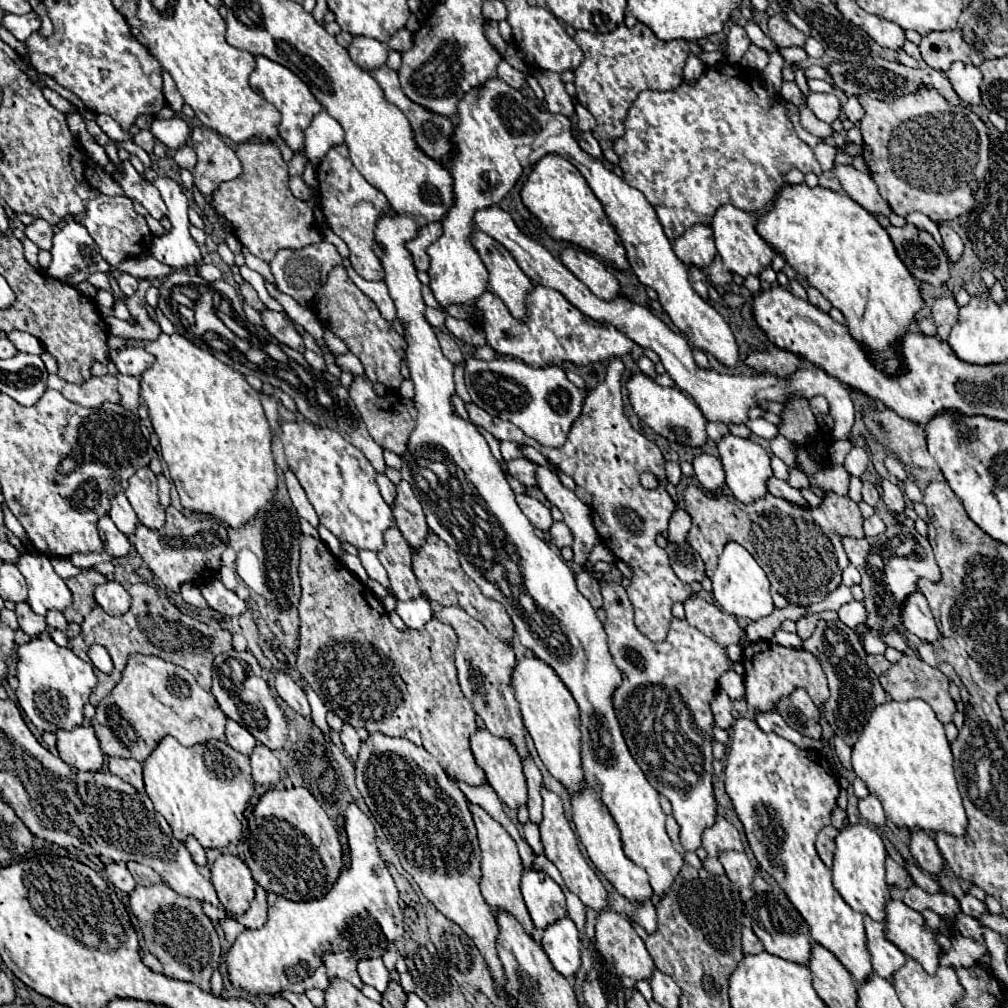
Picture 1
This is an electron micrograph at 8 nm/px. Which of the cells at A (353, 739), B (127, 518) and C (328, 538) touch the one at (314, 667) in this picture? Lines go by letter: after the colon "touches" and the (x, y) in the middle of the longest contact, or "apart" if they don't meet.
A: touches (357, 728)
B: apart
C: touches (328, 548)

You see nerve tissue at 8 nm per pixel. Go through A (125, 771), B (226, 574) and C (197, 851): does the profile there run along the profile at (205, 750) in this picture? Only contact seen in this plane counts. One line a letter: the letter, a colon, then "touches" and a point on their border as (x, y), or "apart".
A: touches (142, 778)
B: apart
C: touches (197, 841)

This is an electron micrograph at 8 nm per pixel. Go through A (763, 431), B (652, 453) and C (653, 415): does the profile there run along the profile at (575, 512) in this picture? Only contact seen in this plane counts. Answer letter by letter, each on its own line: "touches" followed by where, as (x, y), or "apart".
A: apart
B: touches (593, 524)
C: apart

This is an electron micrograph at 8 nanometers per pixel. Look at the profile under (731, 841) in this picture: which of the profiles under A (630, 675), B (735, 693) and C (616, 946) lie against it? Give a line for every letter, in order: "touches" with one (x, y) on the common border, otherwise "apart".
A: touches (706, 827)
B: apart
C: apart

